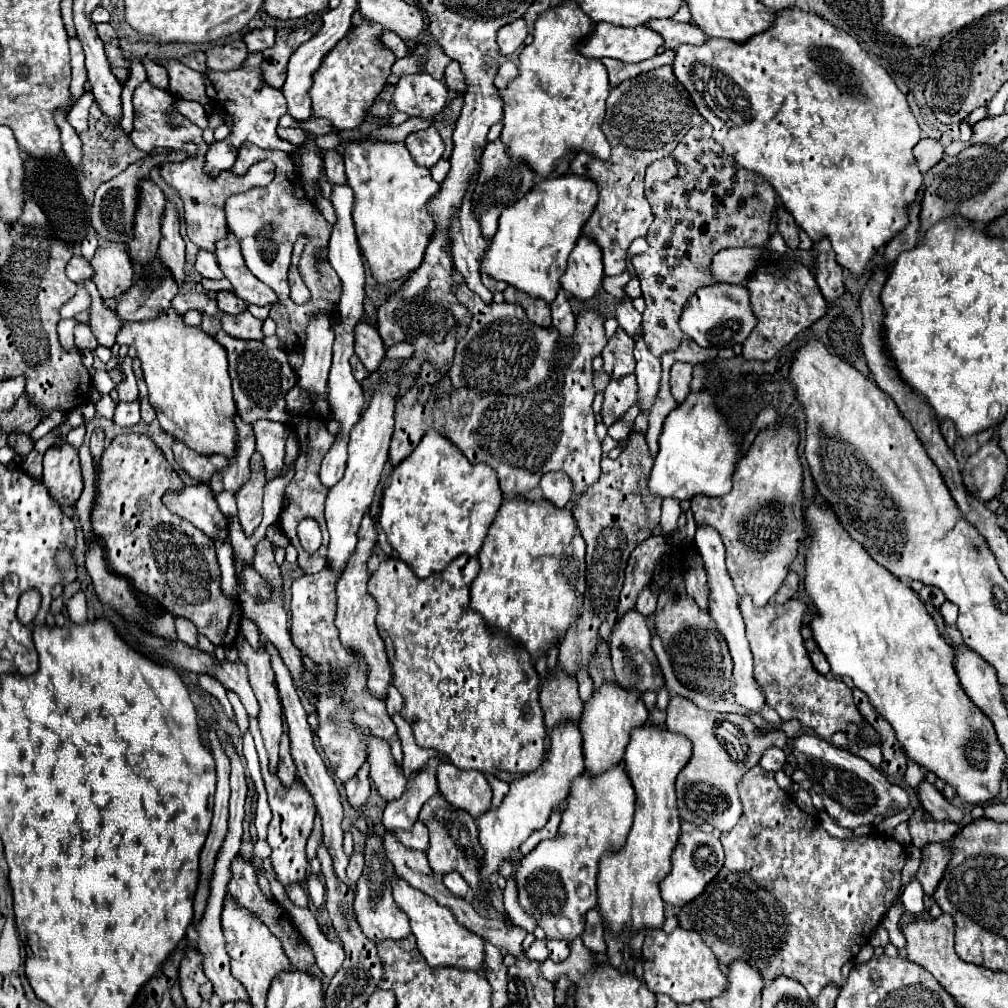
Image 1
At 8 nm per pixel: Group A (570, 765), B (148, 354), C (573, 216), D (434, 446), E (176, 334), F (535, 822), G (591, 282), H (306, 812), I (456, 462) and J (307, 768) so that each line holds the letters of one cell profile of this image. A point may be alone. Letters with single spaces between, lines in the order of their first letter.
A F
B E
C
D I
G
H
J

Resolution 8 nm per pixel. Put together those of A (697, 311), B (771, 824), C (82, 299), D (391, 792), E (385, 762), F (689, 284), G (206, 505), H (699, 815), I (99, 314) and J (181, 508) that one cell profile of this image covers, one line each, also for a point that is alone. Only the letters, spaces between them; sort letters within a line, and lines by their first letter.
A
B
C
D E
F
G J
H
I

